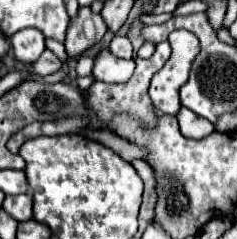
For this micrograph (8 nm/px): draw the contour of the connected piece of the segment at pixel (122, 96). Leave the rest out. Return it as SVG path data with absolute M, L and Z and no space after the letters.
M160 42L156 46L156 52L148 58L148 60L140 60L140 58L134 58L136 62L136 70L132 74L132 78L120 86L108 86L104 82L94 82L88 90L88 96L86 96L86 102L90 102L90 108L94 110L94 118L90 118L94 124L92 128L98 126L98 114L118 114L118 112L130 112L138 118L142 118L144 122L154 122L154 108L152 108L152 102L148 98L148 84L150 84L150 78L166 64L166 60L170 58L170 44L168 42Z

